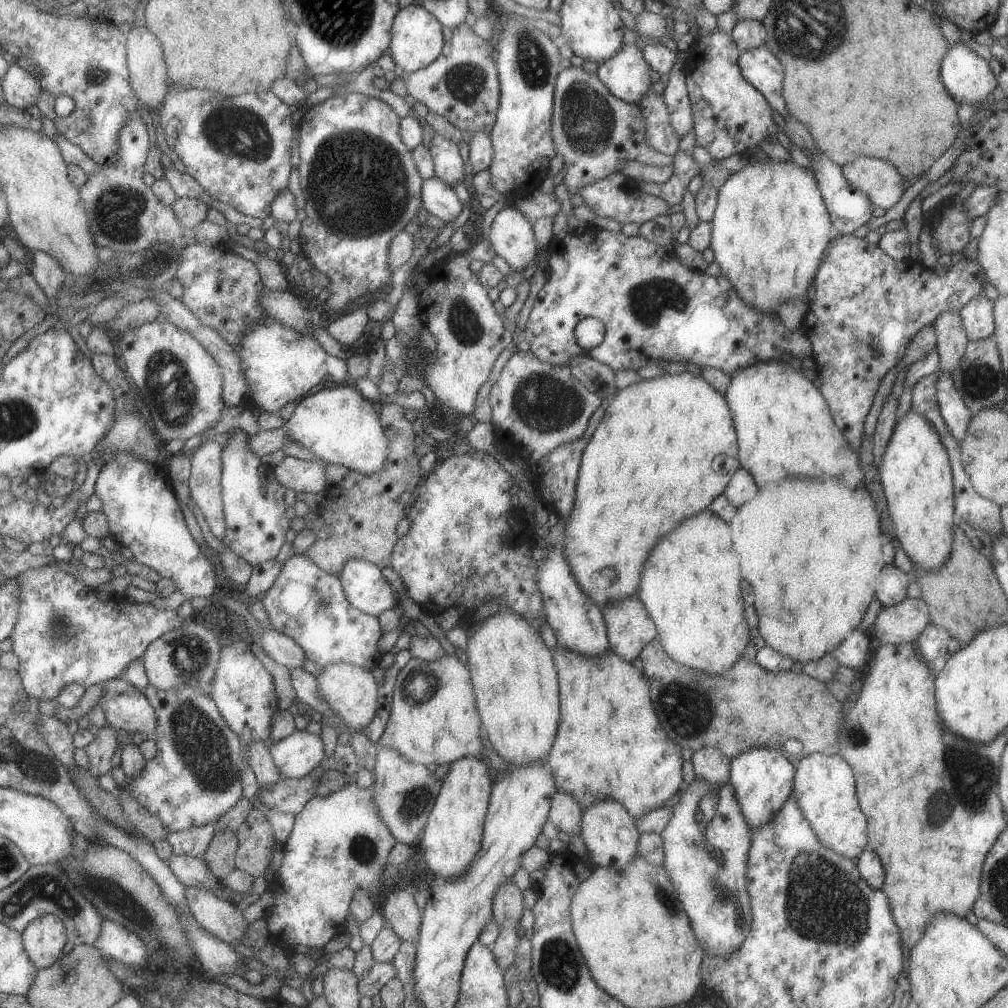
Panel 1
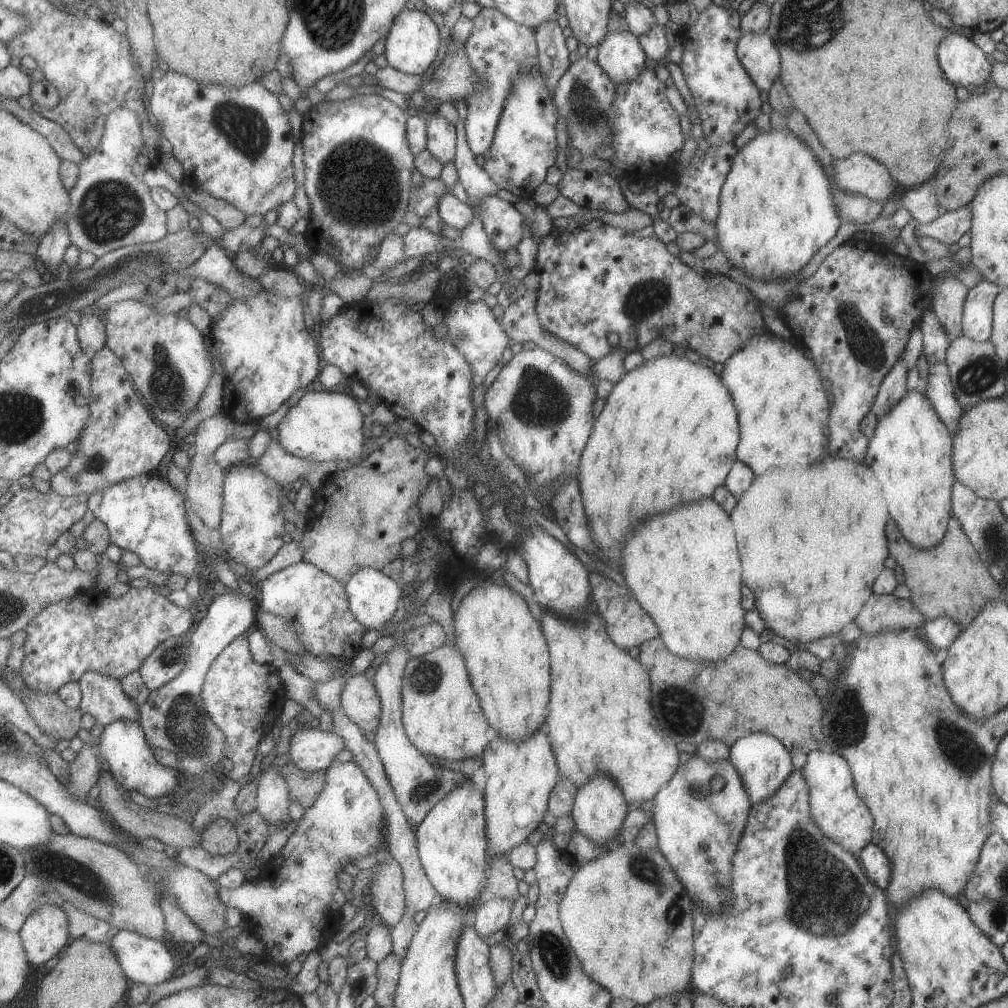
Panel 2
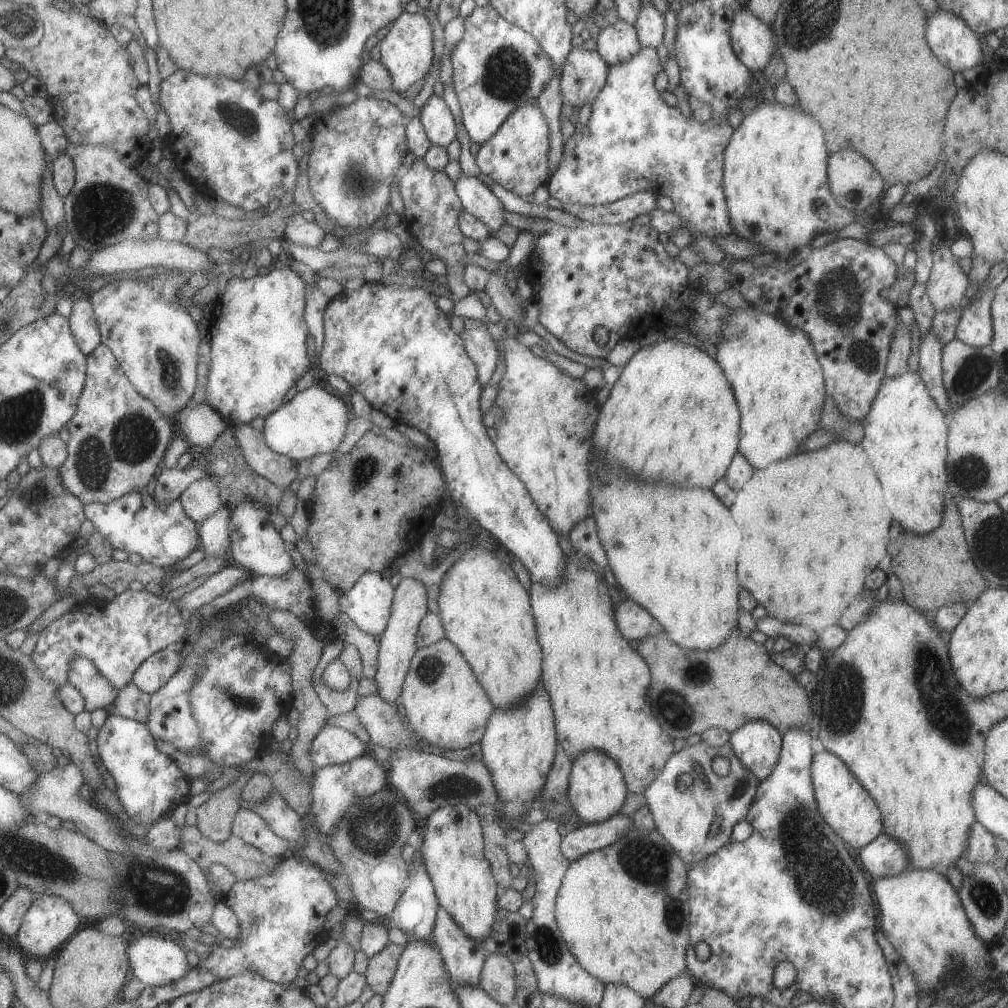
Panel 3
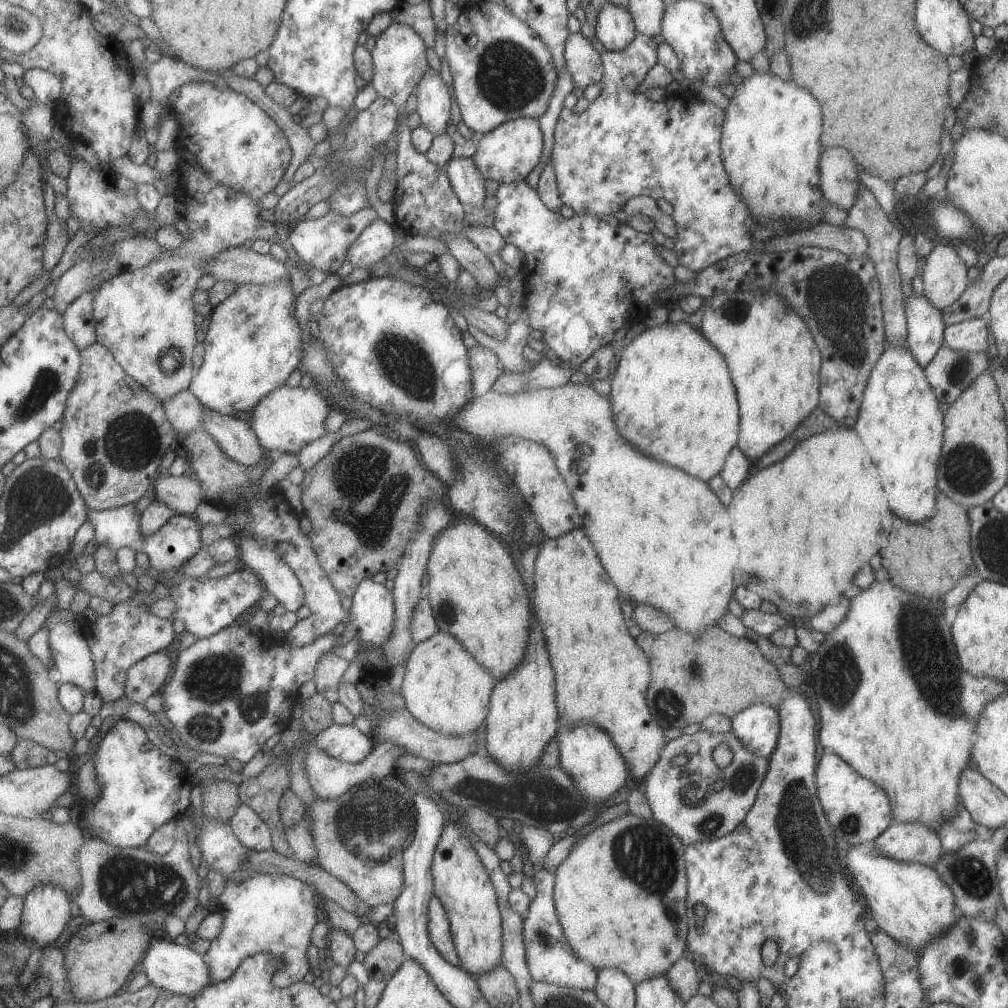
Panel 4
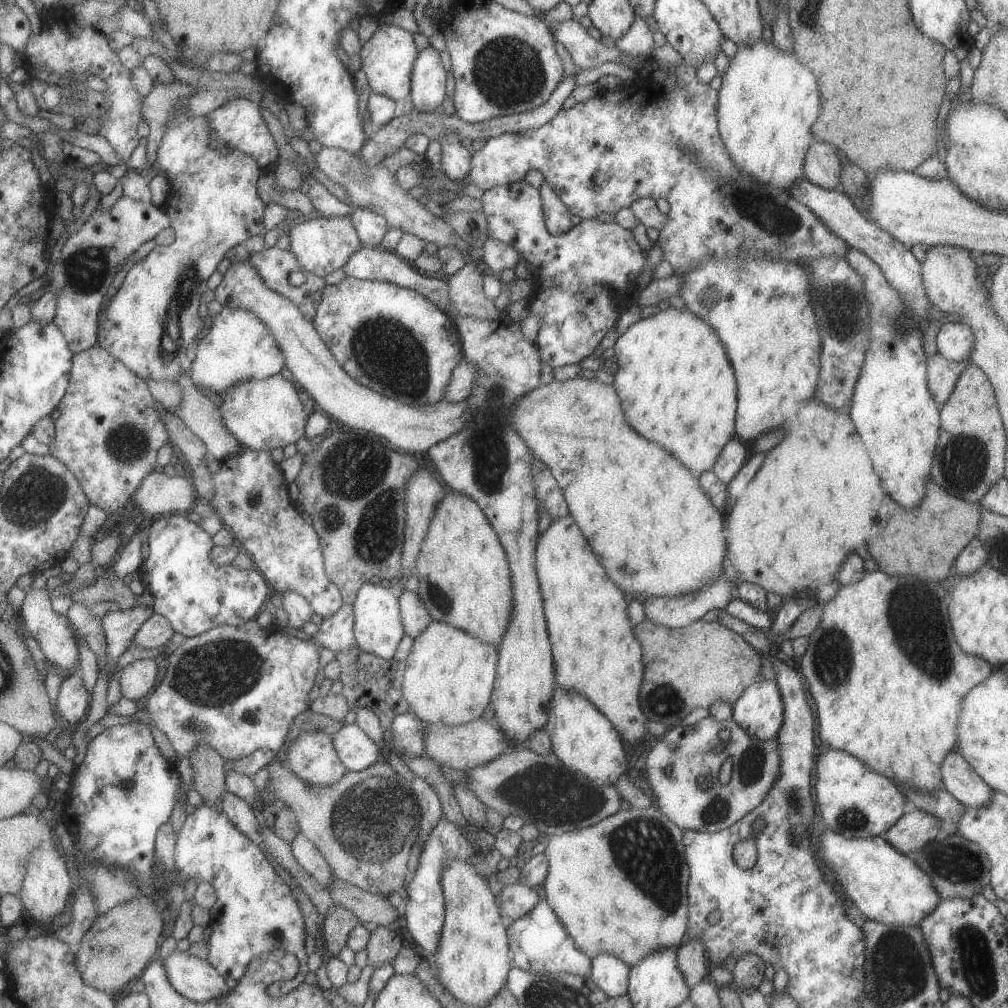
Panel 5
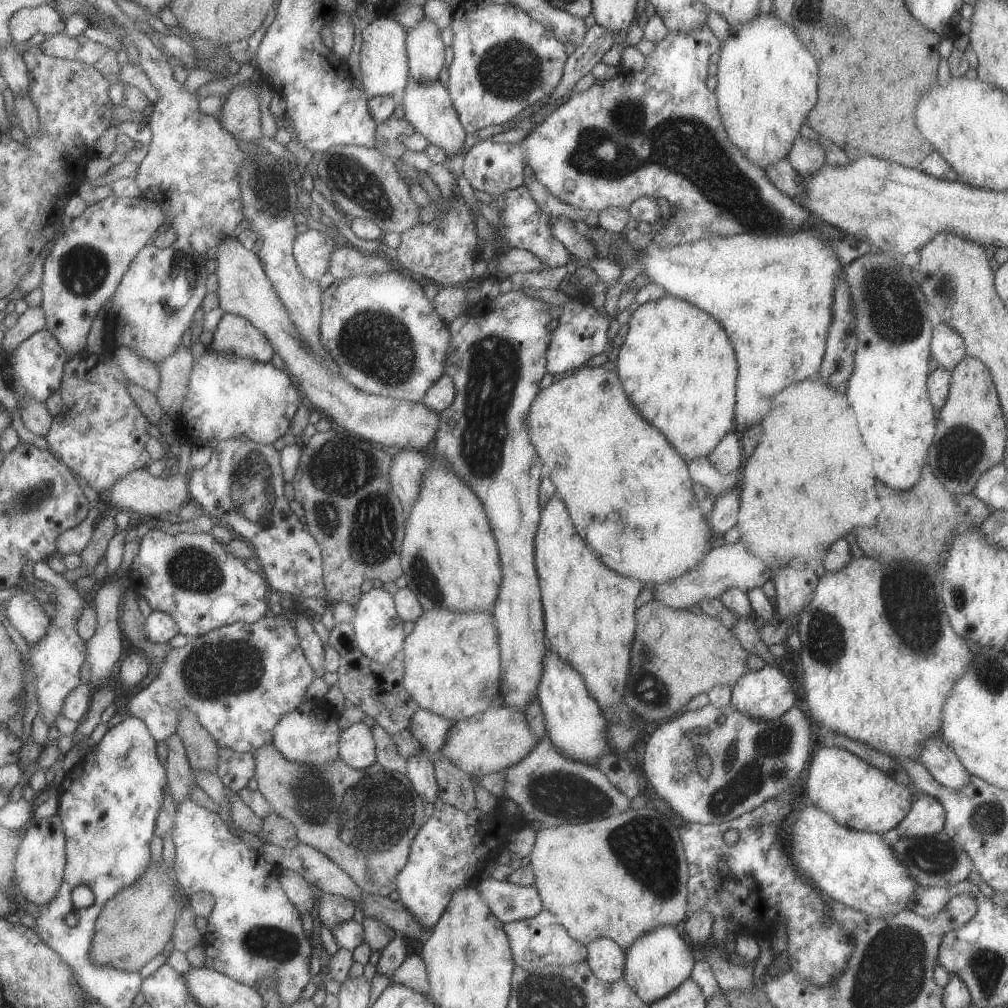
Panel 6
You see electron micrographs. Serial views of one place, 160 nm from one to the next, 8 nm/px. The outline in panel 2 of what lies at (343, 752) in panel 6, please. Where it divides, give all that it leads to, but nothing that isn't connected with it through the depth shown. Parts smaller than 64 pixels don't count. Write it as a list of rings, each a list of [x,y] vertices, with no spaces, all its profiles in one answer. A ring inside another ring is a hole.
[[[304,725],[291,736],[287,758],[299,770],[325,771],[335,762],[335,756],[341,750],[345,750],[345,742],[339,734]]]

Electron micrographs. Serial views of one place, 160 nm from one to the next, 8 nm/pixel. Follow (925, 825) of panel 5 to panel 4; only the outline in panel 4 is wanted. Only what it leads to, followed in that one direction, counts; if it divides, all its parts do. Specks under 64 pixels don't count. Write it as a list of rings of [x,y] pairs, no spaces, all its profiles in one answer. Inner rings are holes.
[[[891,821],[887,829],[870,844],[887,858],[929,867],[935,866],[942,852],[936,832],[921,822]]]

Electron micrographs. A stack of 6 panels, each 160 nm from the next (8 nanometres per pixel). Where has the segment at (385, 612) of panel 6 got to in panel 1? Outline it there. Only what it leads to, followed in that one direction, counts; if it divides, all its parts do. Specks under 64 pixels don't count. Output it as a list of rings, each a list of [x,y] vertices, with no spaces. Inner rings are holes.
[[[351,559],[346,562],[342,572],[339,574],[339,578],[347,602],[359,612],[363,612],[363,614],[378,617],[381,612],[396,606],[396,595],[393,593],[391,586],[381,575],[381,570],[371,562]]]

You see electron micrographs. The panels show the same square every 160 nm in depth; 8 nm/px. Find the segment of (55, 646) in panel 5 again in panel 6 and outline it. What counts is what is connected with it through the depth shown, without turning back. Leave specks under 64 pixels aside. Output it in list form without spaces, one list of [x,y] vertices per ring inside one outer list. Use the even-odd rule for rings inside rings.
[[[19,590],[3,603],[6,610],[3,620],[9,620],[13,630],[17,630],[28,645],[34,645],[46,635],[50,618],[32,592]]]

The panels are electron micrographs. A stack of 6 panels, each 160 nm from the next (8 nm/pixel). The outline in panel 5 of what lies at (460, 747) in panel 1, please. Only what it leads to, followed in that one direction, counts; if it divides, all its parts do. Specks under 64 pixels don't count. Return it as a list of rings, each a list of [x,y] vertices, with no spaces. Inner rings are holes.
[[[429,622],[427,628],[413,638],[409,655],[403,663],[402,696],[410,712],[425,723],[466,724],[480,718],[489,704],[497,660],[498,652],[493,644],[449,624]]]

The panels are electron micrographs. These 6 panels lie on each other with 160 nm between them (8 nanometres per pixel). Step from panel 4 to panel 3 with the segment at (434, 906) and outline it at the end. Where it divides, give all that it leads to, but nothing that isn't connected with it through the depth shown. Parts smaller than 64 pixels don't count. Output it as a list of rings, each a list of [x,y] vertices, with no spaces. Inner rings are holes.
[[[440,907],[435,914],[432,942],[439,950],[451,984],[473,988],[479,985],[479,974],[487,955],[483,942],[465,936],[453,918]]]

